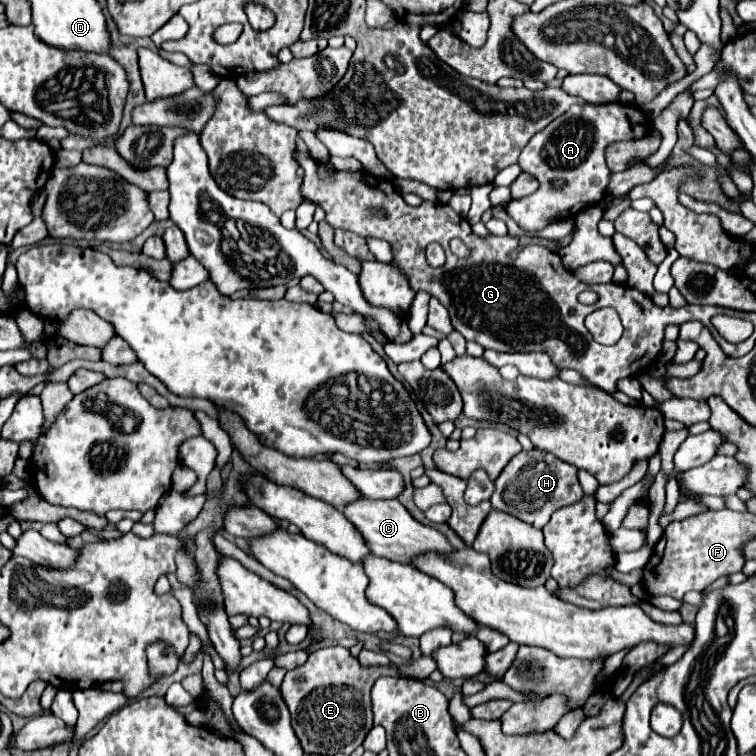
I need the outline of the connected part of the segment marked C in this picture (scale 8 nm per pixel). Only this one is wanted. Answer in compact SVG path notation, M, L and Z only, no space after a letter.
M360 497L360 501L352 501L352 505L346 505L342 509L342 513L356 527L356 531L362 535L368 549L378 557L386 557L390 561L400 561L400 563L410 563L410 559L418 553L452 551L452 545L448 543L448 539L440 531L418 523L398 499L372 501L372 499Z

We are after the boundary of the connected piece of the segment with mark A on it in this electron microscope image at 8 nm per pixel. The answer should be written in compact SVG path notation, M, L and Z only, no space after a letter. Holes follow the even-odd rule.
M608 103L608 105L574 105L562 119L554 119L548 127L536 133L522 149L518 165L524 173L538 179L540 187L524 199L516 199L506 207L506 213L530 231L544 229L546 225L574 217L586 205L596 205L606 191L610 171L606 167L604 149L608 143L638 139L648 133L648 119L636 105ZM562 179L564 187L556 189L552 181Z

